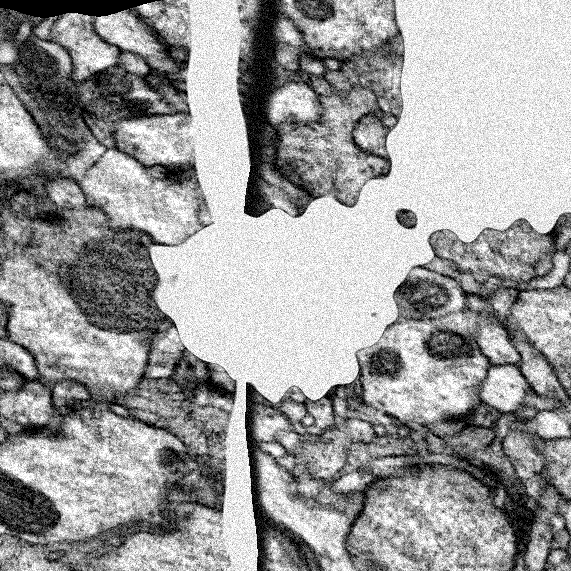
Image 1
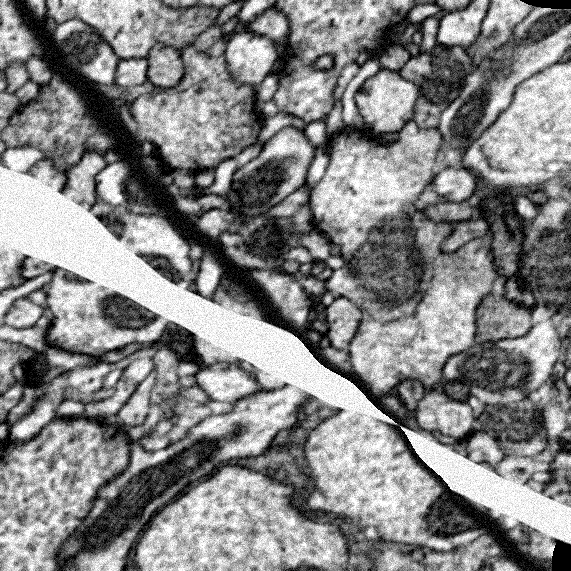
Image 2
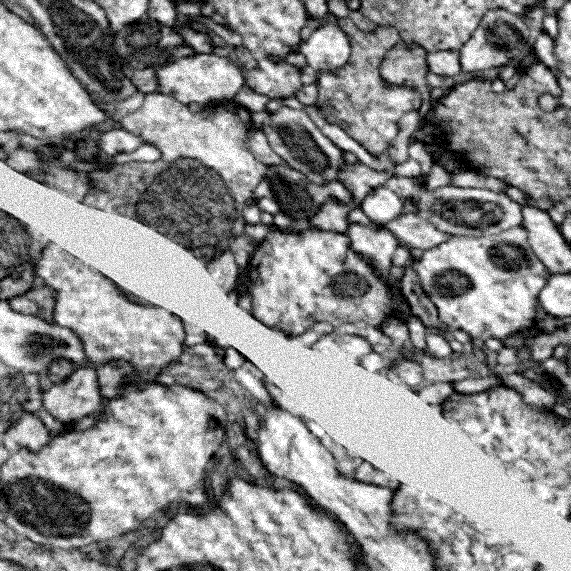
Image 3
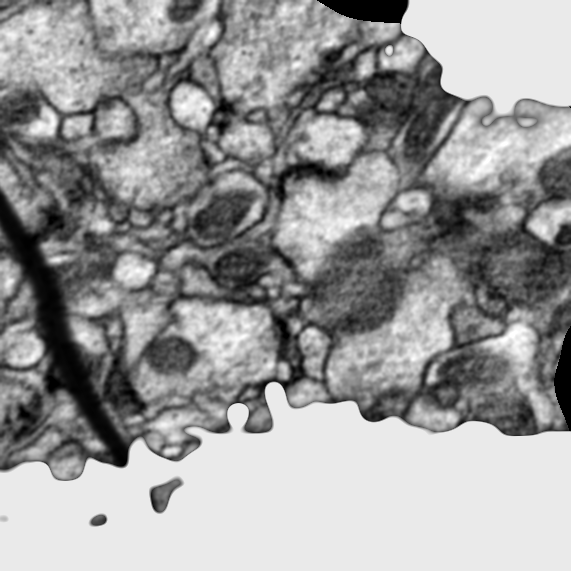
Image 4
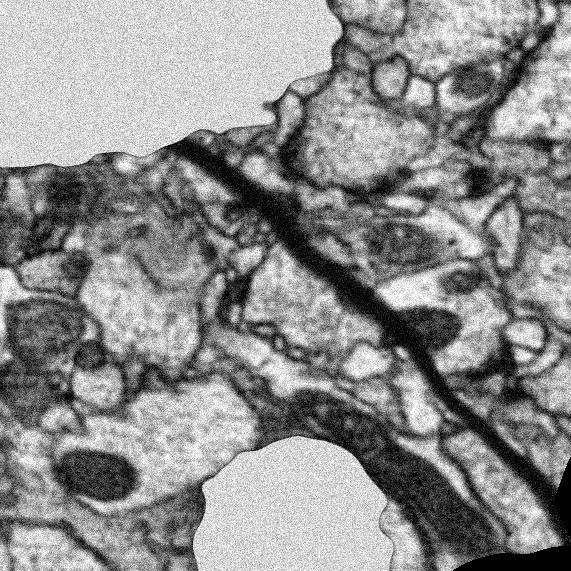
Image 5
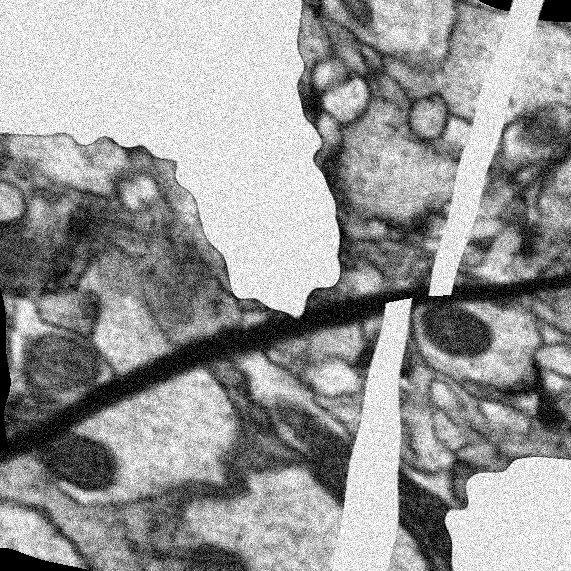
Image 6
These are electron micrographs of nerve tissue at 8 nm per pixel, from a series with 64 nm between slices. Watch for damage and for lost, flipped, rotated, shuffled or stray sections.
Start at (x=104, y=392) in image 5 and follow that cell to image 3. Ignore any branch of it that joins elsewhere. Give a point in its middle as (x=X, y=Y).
(x=76, y=398)

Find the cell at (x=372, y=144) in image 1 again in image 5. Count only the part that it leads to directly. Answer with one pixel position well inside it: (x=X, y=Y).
(x=389, y=79)

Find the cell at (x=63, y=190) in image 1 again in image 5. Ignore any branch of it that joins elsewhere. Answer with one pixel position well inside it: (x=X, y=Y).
(x=131, y=162)

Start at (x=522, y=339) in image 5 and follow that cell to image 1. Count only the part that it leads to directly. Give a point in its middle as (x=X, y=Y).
(x=506, y=391)

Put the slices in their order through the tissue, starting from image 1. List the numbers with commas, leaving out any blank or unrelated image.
1, 3, 4, 2, 6, 5

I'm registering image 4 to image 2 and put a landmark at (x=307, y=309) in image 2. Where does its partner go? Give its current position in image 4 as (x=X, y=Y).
(x=279, y=339)

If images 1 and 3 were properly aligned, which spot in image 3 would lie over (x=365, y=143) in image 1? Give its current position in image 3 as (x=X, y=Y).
(x=392, y=78)

